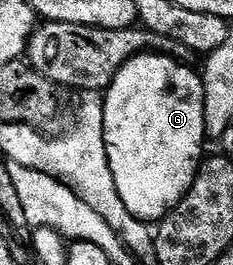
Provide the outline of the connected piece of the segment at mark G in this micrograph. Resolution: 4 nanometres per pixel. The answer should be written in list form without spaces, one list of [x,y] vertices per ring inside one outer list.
[[[147,53],[138,55],[132,61],[124,64],[116,73],[116,77],[110,82],[109,87],[104,92],[104,141],[106,142],[106,152],[108,153],[108,165],[112,177],[116,181],[116,189],[120,193],[120,201],[124,201],[124,206],[132,217],[143,221],[161,221],[175,205],[181,201],[188,193],[192,181],[198,175],[199,166],[204,158],[202,146],[208,143],[206,126],[204,125],[204,85],[201,74],[189,63],[182,63],[179,59],[174,59],[170,55],[156,55]]]

